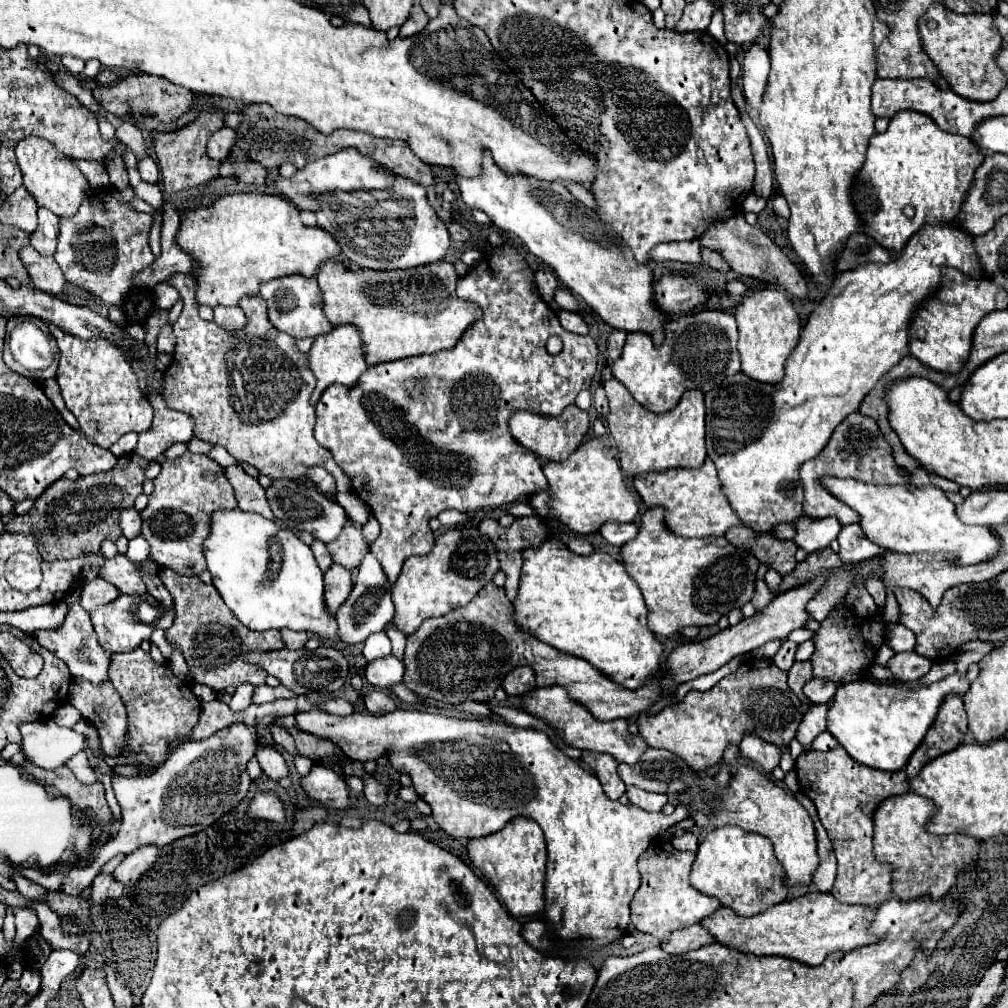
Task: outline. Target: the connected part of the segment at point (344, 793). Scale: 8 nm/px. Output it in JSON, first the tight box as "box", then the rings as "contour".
{"box":[301,765,351,809],"contour":[[[313,765],[309,775],[301,777],[301,787],[309,799],[333,809],[347,809],[351,805],[347,783],[329,767]]]}

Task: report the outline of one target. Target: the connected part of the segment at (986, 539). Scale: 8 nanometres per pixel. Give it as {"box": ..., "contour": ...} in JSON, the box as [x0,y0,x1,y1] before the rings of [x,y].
{"box":[821,477,999,565],"contour":[[[821,477],[821,485],[829,489],[833,497],[841,503],[849,505],[859,515],[859,525],[873,543],[881,545],[883,549],[893,549],[899,553],[955,553],[957,565],[971,565],[979,561],[993,559],[999,549],[999,541],[987,527],[965,525],[957,519],[955,505],[945,497],[945,491],[937,487],[905,487],[905,485],[869,485],[857,479],[837,479],[837,477]]]}

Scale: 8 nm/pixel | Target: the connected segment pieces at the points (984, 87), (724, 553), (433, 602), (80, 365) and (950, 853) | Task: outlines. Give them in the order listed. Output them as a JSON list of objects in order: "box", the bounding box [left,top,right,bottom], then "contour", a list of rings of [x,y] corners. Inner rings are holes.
[{"box":[919,3,1007,101],"contour":[[[933,3],[919,21],[921,49],[937,65],[941,77],[949,83],[951,91],[969,101],[993,101],[1007,85],[1005,73],[997,67],[993,55],[1001,47],[1001,35],[993,23],[993,15],[957,15],[947,7]]]},{"box":[621,507,759,637],"contour":[[[653,507],[641,515],[639,533],[633,541],[621,547],[621,561],[629,577],[639,585],[647,609],[649,609],[649,629],[659,637],[673,637],[681,629],[689,625],[715,625],[719,617],[727,615],[731,609],[743,607],[751,601],[755,591],[755,573],[759,569],[759,561],[753,555],[743,555],[737,547],[733,547],[725,537],[705,537],[705,539],[685,539],[677,537],[663,525],[663,509]]]},{"box":[389,527,497,635],"contour":[[[477,527],[445,529],[445,533],[437,537],[431,553],[407,559],[405,569],[397,577],[397,585],[393,585],[395,615],[389,625],[405,635],[411,635],[425,619],[441,617],[451,609],[469,603],[475,593],[493,579],[497,571],[497,549],[487,535],[483,535]]]},{"box":[49,325,153,447],"contour":[[[49,325],[49,333],[57,341],[59,369],[57,383],[61,387],[67,409],[77,417],[81,431],[99,447],[111,447],[125,433],[143,433],[151,427],[153,409],[145,399],[139,381],[131,369],[129,359],[121,349],[109,345],[105,339],[83,341],[69,333],[63,333],[55,325]]]},{"box":[873,791,979,901],"contour":[[[913,791],[897,797],[889,797],[881,801],[881,805],[873,813],[873,843],[875,857],[881,863],[889,863],[893,867],[893,893],[909,901],[913,897],[921,897],[921,893],[929,893],[933,899],[943,897],[953,885],[955,877],[961,869],[965,869],[979,853],[979,841],[965,835],[931,835],[925,831],[925,821],[933,813],[933,801],[925,799]]]}]

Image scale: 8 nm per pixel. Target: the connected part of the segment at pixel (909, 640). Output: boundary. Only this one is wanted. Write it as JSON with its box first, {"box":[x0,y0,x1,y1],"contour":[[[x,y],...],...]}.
{"box":[885,625,915,651],"contour":[[[893,625],[885,631],[885,643],[895,651],[905,651],[915,647],[915,633],[903,625]]]}

